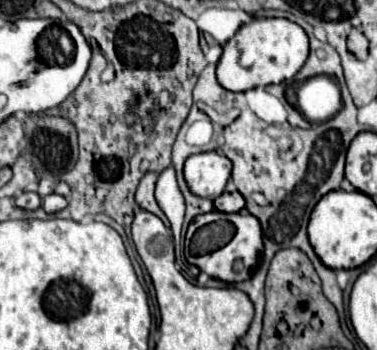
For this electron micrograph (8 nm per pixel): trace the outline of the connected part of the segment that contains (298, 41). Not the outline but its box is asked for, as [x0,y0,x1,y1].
[220,19,308,91]

